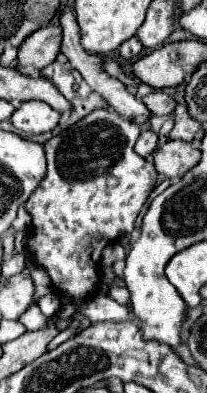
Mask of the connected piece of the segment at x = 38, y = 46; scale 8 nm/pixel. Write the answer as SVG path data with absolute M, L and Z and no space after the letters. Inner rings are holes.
M47 25L31 33L27 41L23 41L23 45L19 47L17 69L29 65L43 69L49 63L53 63L61 53L61 39L63 39L63 29L59 29L59 25Z

